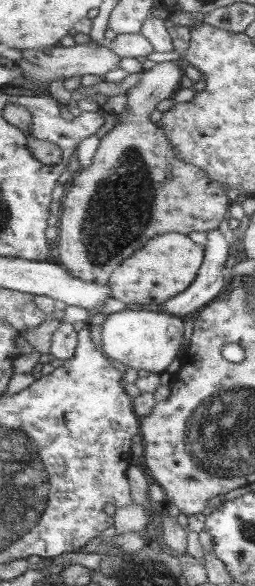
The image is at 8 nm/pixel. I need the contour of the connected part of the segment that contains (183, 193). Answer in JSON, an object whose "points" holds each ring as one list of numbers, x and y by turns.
{"points":[[178,60,157,63,143,71,139,82,128,92,126,109,113,128,101,139,92,163,80,169,71,179,71,187,60,204,58,231,60,263,76,277,95,284,106,285,121,263,140,251,152,237,165,233,214,231,229,218,228,189,213,181,204,169,184,162,173,152,173,144,162,126,156,126,150,115,158,103,169,99,180,88,184,72]]}

